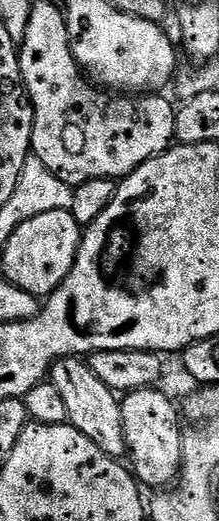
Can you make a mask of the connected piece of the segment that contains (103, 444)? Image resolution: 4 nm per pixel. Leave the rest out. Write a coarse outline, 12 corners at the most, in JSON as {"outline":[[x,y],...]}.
{"outline":[[79,357],[51,364],[67,422],[101,453],[127,454],[121,399]]}

